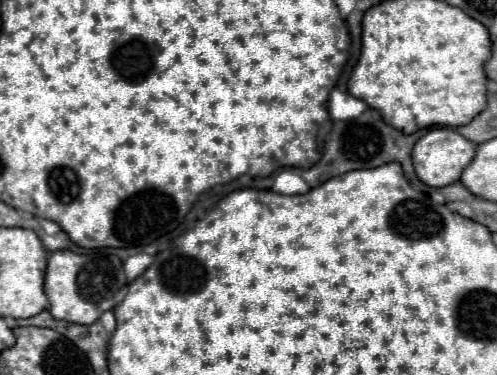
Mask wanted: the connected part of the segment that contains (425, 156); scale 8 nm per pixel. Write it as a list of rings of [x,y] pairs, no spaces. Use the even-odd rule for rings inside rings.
[[[431,128],[423,138],[417,140],[413,148],[413,166],[415,174],[421,182],[433,188],[443,188],[461,178],[461,172],[467,168],[467,164],[475,156],[475,144],[465,140],[461,134],[449,128]]]

